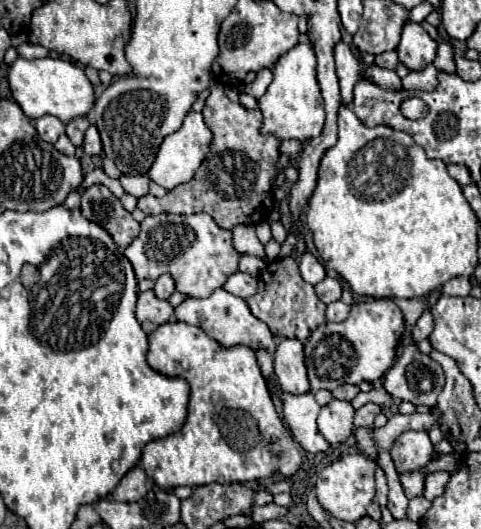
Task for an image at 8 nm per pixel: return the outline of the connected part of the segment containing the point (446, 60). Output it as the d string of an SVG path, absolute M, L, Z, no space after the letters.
M439 43L439 51L435 57L435 67L439 71L447 71L447 73L455 73L455 63L453 63L453 49L447 43Z

